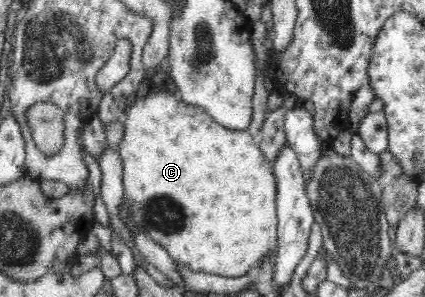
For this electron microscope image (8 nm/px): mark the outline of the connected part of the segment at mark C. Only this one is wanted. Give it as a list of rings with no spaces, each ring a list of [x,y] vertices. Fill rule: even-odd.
[[[168,92],[149,93],[146,99],[134,99],[132,107],[125,111],[122,119],[125,126],[123,141],[118,147],[118,154],[122,156],[124,180],[123,202],[127,207],[126,212],[132,218],[134,226],[156,243],[160,244],[176,262],[180,262],[195,272],[210,273],[222,277],[247,276],[252,269],[258,269],[264,257],[270,257],[278,247],[277,236],[277,183],[272,165],[266,160],[264,152],[259,148],[257,139],[248,130],[232,130],[219,125],[212,117],[208,116],[204,109],[184,104],[178,94]]]

